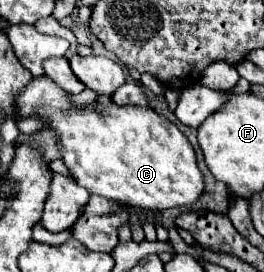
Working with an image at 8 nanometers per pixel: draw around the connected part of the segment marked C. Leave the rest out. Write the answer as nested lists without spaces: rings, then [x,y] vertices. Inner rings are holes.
[[[47,76],[33,78],[27,90],[17,98],[17,114],[19,116],[33,116],[39,114],[49,128],[55,128],[59,134],[61,144],[61,158],[65,160],[67,168],[75,182],[89,190],[89,194],[99,194],[111,202],[121,206],[135,206],[145,210],[165,210],[165,208],[179,208],[193,204],[205,190],[203,174],[197,166],[195,150],[189,140],[179,132],[179,128],[157,114],[153,108],[137,108],[137,106],[117,106],[111,102],[111,110],[105,114],[93,108],[77,108],[69,102],[69,96],[61,94],[59,86],[51,82]]]

